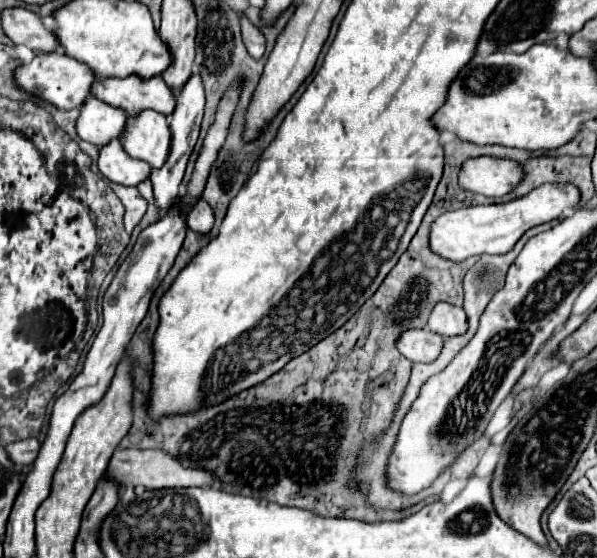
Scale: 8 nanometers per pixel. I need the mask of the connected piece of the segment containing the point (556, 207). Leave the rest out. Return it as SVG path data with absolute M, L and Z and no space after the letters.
M546 183L528 195L510 203L462 207L442 213L430 229L430 251L448 261L464 261L472 255L504 255L532 227L558 219L566 209L574 209L580 201L580 189L572 183Z

